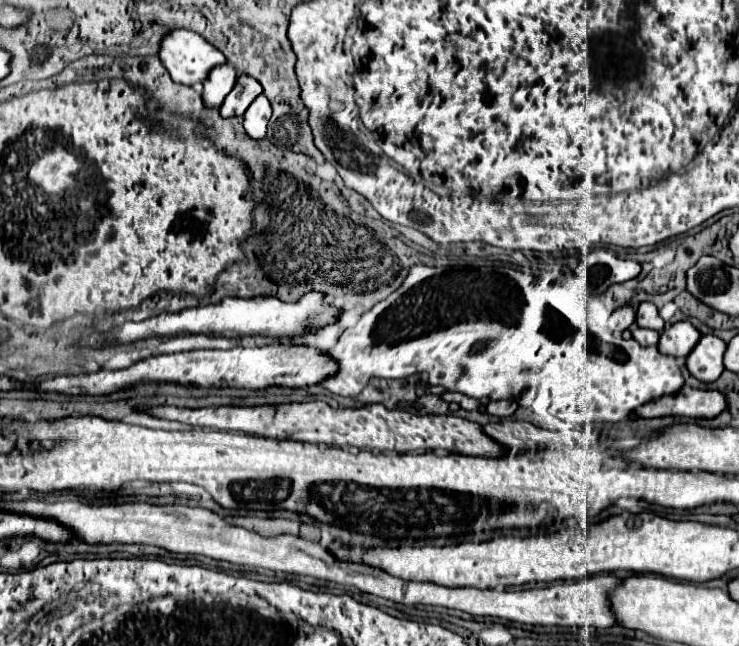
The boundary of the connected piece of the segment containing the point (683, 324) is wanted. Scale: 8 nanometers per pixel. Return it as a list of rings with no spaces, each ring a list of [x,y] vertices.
[[[677,321],[663,331],[659,339],[659,349],[665,355],[687,357],[699,339],[701,339],[701,333],[695,329],[691,321]]]

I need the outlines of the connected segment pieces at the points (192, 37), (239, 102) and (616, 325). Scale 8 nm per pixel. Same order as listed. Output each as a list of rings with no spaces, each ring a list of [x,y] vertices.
[[[177,29],[165,35],[159,57],[171,79],[187,87],[203,83],[215,67],[227,63],[225,55],[217,47],[187,29]]]
[[[241,75],[237,79],[237,85],[233,87],[233,91],[225,97],[225,103],[221,105],[219,113],[223,117],[233,117],[233,115],[245,115],[245,111],[249,109],[249,105],[261,95],[261,85],[249,77],[249,75]]]
[[[623,305],[619,309],[615,309],[609,317],[609,325],[615,333],[621,333],[625,329],[629,329],[629,325],[635,321],[635,309],[631,305]]]

